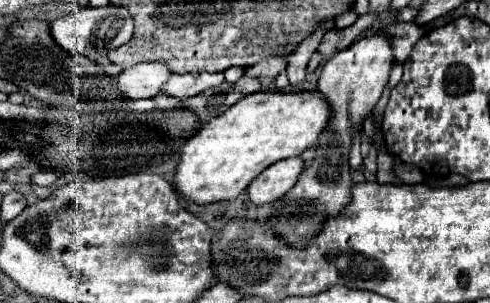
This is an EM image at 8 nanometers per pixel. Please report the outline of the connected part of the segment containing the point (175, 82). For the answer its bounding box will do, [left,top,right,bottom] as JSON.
[161,73,225,101]

